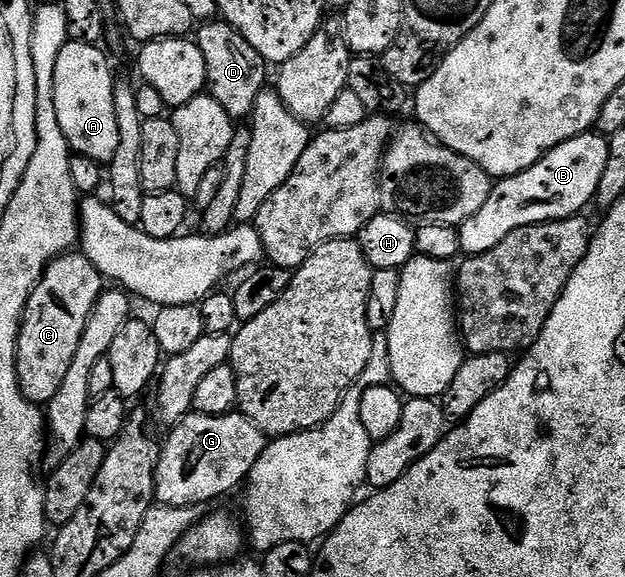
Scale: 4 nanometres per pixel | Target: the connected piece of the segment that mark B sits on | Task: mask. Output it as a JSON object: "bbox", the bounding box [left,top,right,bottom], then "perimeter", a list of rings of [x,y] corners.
{"bbox":[458,130,608,256],"perimeter":[[[592,130],[561,142],[536,164],[529,166],[529,170],[516,176],[502,177],[492,187],[485,206],[481,206],[473,218],[458,225],[462,251],[467,256],[485,254],[485,250],[493,250],[501,238],[513,234],[513,230],[521,226],[580,215],[583,207],[594,201],[597,186],[601,186],[601,174],[605,174],[608,162],[608,137]]]}

